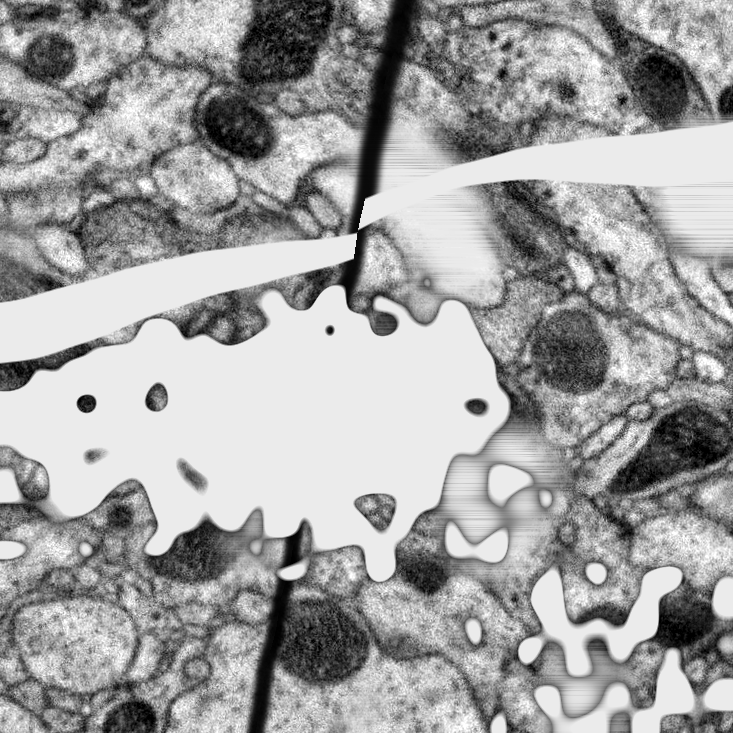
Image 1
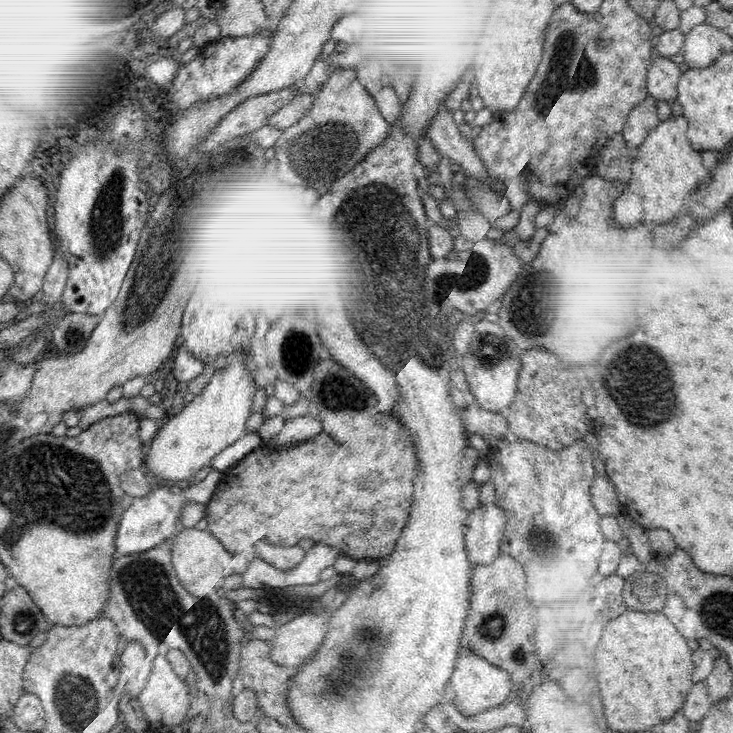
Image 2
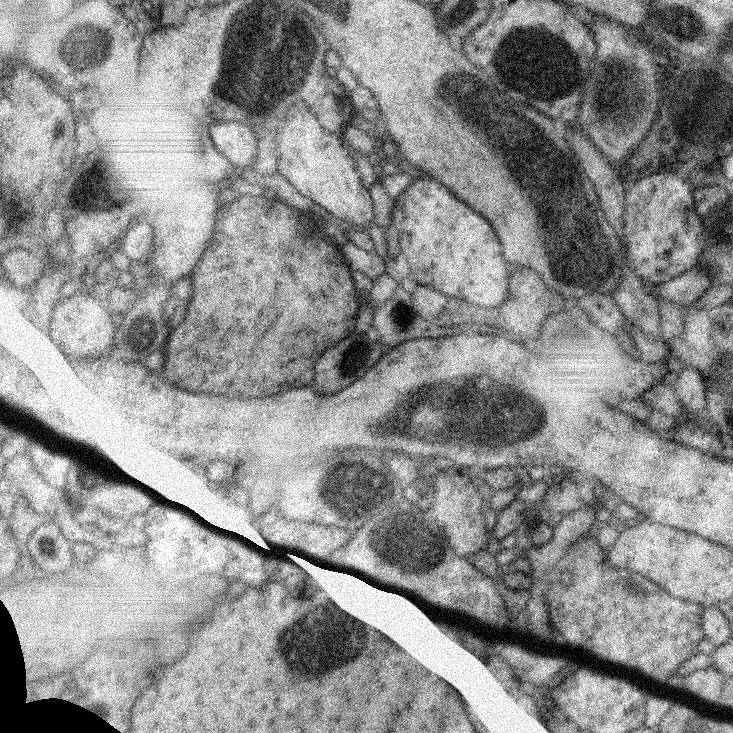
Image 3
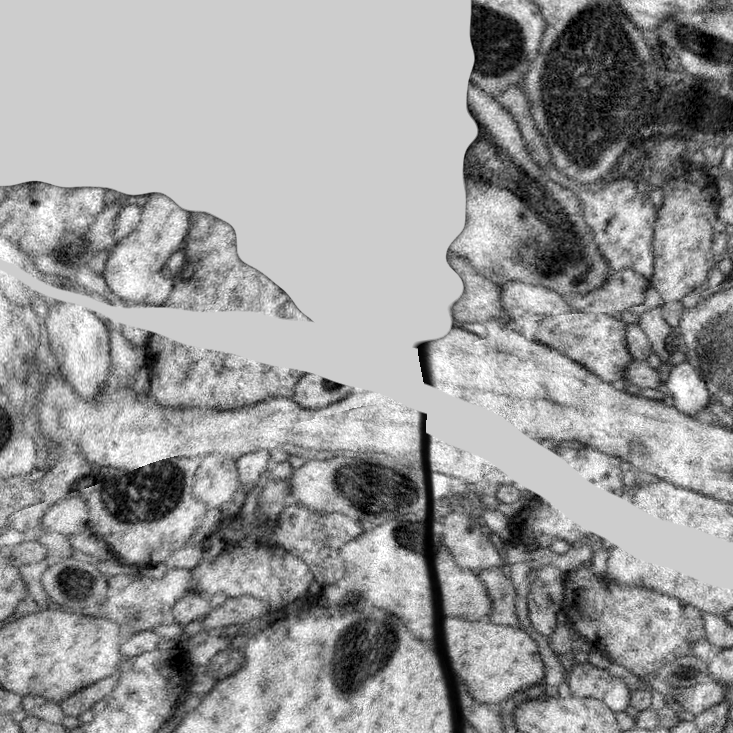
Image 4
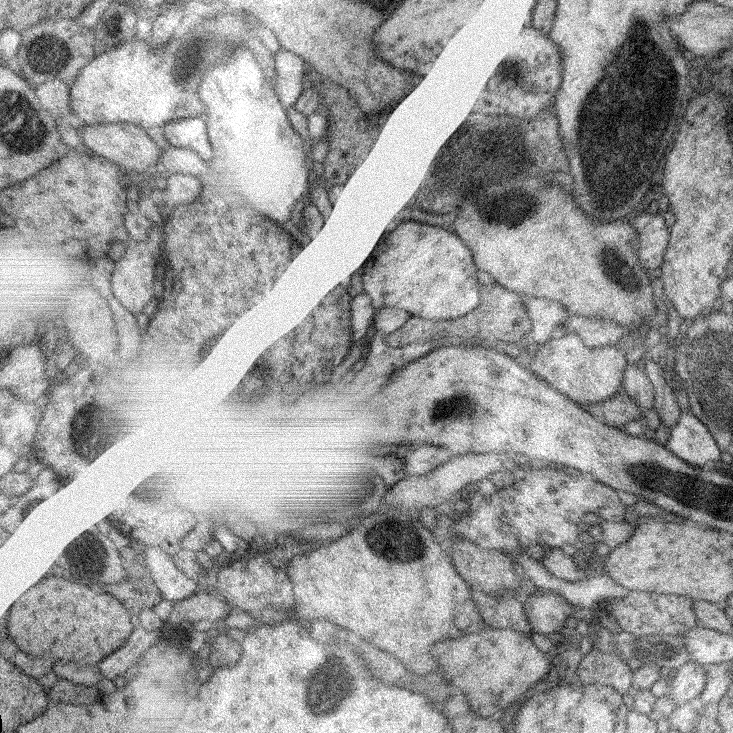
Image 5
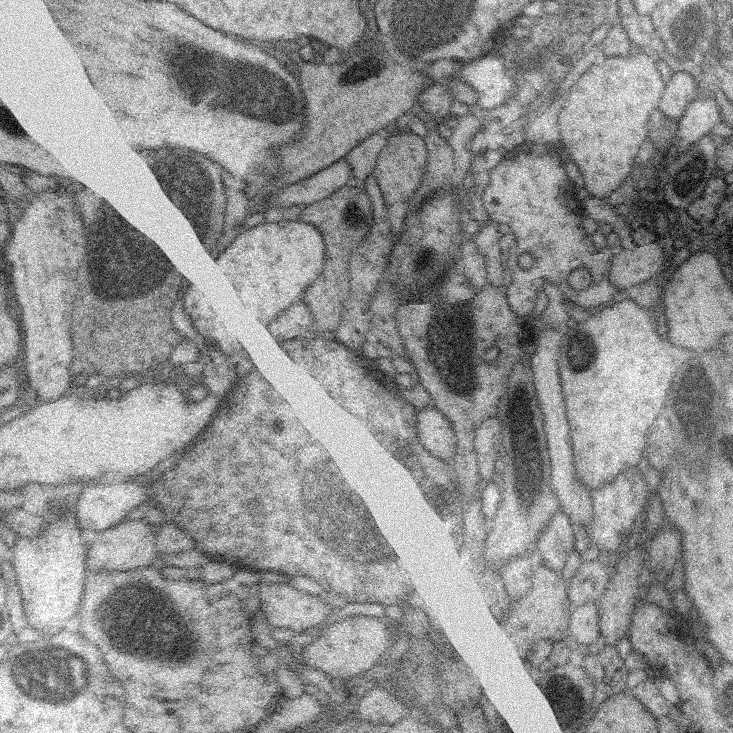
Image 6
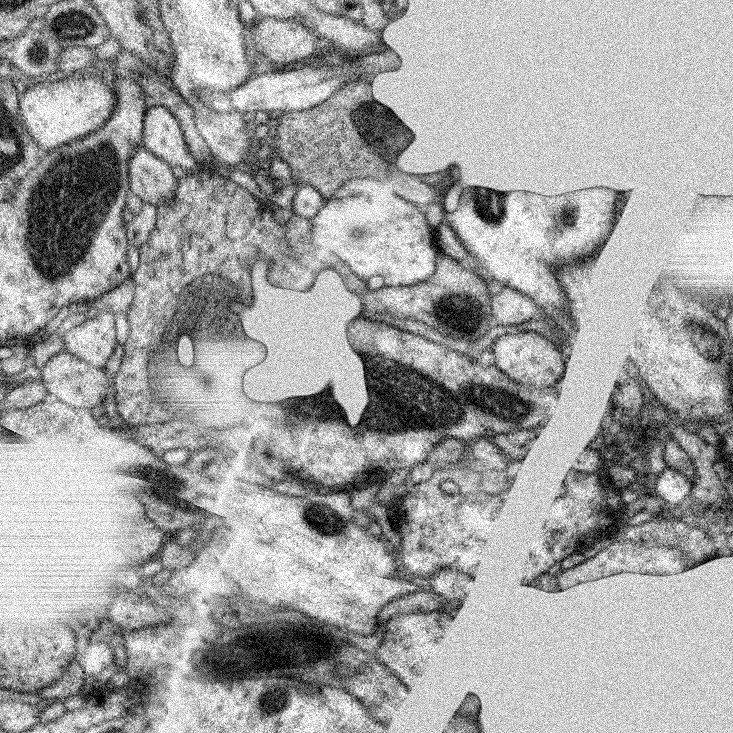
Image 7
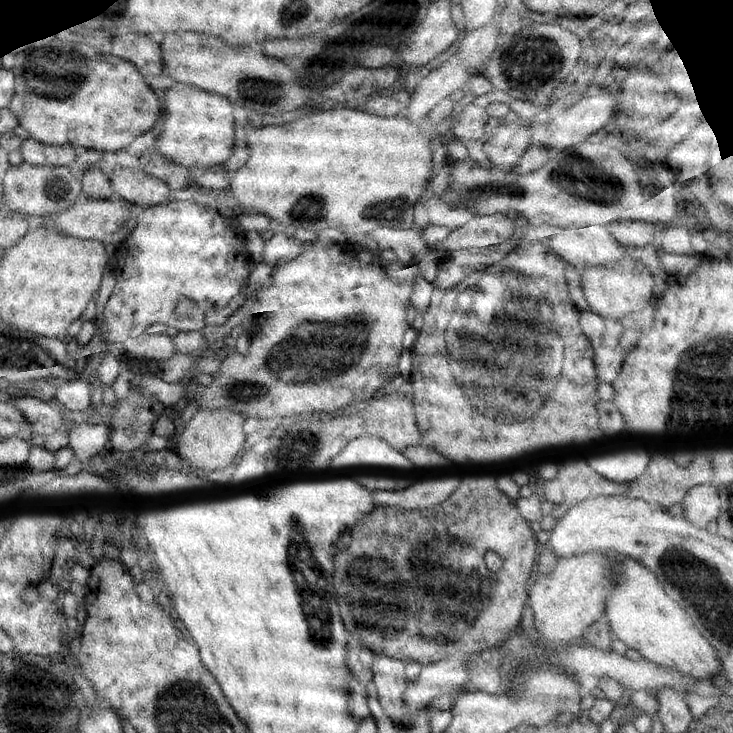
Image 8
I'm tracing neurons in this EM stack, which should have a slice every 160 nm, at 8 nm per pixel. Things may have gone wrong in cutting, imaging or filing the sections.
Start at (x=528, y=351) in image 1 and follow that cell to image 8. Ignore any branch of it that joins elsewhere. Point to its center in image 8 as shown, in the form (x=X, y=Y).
(x=212, y=439)

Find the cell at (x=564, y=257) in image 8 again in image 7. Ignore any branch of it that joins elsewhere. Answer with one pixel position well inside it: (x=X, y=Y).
(x=85, y=388)

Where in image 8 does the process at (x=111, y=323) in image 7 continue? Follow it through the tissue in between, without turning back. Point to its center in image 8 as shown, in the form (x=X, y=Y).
(x=626, y=285)

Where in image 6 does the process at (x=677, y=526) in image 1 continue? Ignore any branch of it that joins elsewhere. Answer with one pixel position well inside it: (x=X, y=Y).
(x=605, y=120)

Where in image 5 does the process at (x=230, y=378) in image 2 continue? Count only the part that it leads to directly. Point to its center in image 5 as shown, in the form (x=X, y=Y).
(x=250, y=134)

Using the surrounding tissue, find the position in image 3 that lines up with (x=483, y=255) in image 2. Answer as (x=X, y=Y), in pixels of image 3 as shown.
(x=468, y=494)

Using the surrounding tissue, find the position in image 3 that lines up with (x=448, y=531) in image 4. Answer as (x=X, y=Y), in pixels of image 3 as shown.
(x=444, y=528)

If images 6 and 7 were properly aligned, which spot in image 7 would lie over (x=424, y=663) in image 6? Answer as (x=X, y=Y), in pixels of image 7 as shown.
(x=56, y=431)

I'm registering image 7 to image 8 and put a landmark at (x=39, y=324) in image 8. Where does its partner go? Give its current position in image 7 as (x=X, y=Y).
(x=632, y=559)

